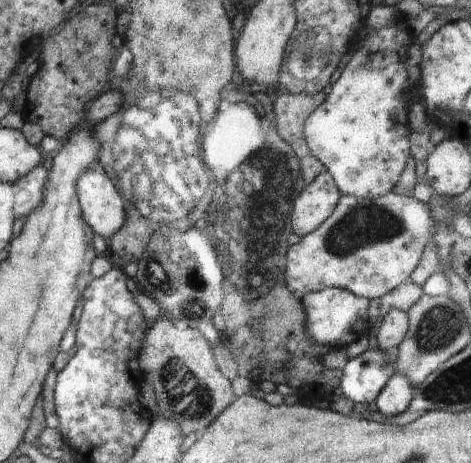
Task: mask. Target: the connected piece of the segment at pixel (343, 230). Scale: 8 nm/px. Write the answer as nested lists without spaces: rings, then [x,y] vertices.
[[[392,191],[378,198],[356,198],[342,194],[335,211],[315,232],[308,233],[294,244],[288,253],[288,272],[285,281],[297,302],[304,295],[325,288],[341,288],[369,299],[379,299],[392,292],[410,279],[418,267],[425,247],[435,235],[436,223],[431,217],[429,205],[420,202],[413,196],[404,196]]]

